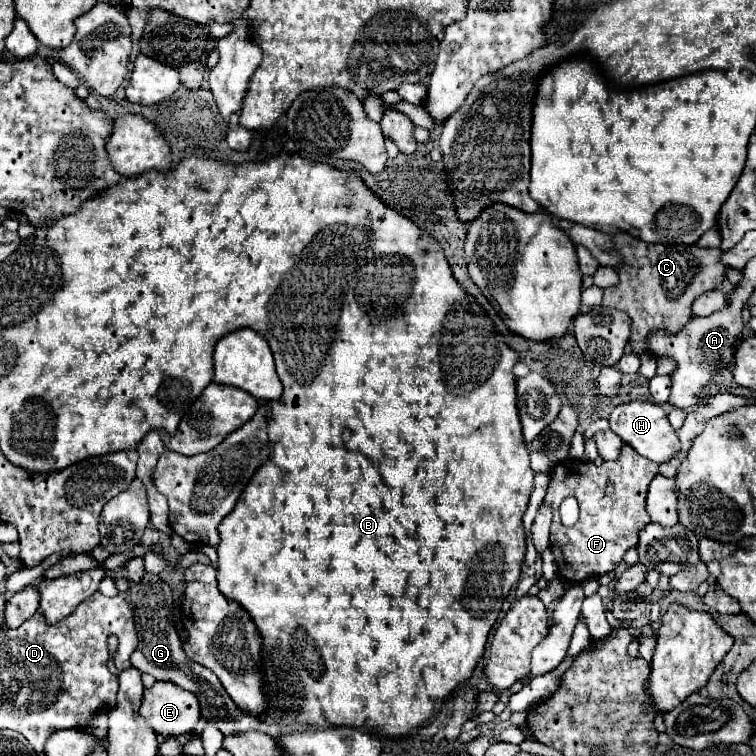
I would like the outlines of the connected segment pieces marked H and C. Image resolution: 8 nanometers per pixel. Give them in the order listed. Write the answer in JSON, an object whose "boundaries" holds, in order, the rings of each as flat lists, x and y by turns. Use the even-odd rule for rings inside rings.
{"boundaries":[[[637,400,629,402,629,404,621,404,611,412,609,424,611,424,611,430,615,430,617,436,621,436,621,440,625,444,633,446,641,456,645,456,651,462,657,462,657,464,669,462,681,450,677,432,669,424,667,414,659,404,637,402]],[[619,232,613,238,613,250,621,258,621,266,617,268,617,274,621,279,617,286,607,288,603,292,603,306,617,308,617,310,629,314,629,318,631,318,629,346,635,354,647,352,647,336,651,336,651,332,657,332,659,328,663,328,665,332,679,332,679,328,683,328,683,324,687,324,687,320,691,320,691,304,695,302,695,298,701,296,703,292,709,292,709,290,715,290,717,286,721,286,721,282,725,278,725,264,721,262,719,248,699,248,697,244,691,244,691,246,687,246,687,244,677,244,677,246,647,244,647,242,641,242,633,236,629,236,627,232],[671,294,677,294,677,300,671,300,669,298]]]}

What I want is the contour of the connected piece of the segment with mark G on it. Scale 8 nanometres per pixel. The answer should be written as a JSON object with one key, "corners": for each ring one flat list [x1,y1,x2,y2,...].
{"corners":[[149,576,139,582,139,594,137,594,137,606,133,608,133,618,135,618,135,628,139,636,139,648,131,656,133,668,139,672,147,672,155,676,157,680,169,680,189,692,193,692,199,702,201,702,201,716,211,722,219,720,241,720,245,714,235,706,235,702,223,692,223,686,219,684,217,676,195,664,191,658,181,648,179,636,173,626,173,596,171,588,167,582,163,582,159,576]]}

